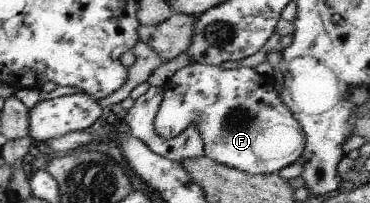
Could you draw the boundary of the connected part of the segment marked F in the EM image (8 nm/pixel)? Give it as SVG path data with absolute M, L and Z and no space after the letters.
M191 61L164 83L163 96L153 119L154 131L160 139L167 140L178 135L187 125L194 124L203 143L203 155L212 161L250 175L277 172L300 160L305 141L300 124L282 103L272 84L271 77L262 76L252 68L223 69Z

